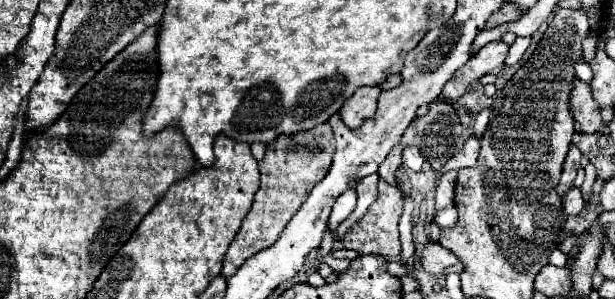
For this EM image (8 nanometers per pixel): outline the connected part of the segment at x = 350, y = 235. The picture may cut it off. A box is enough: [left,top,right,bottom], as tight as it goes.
[343,178,403,258]

